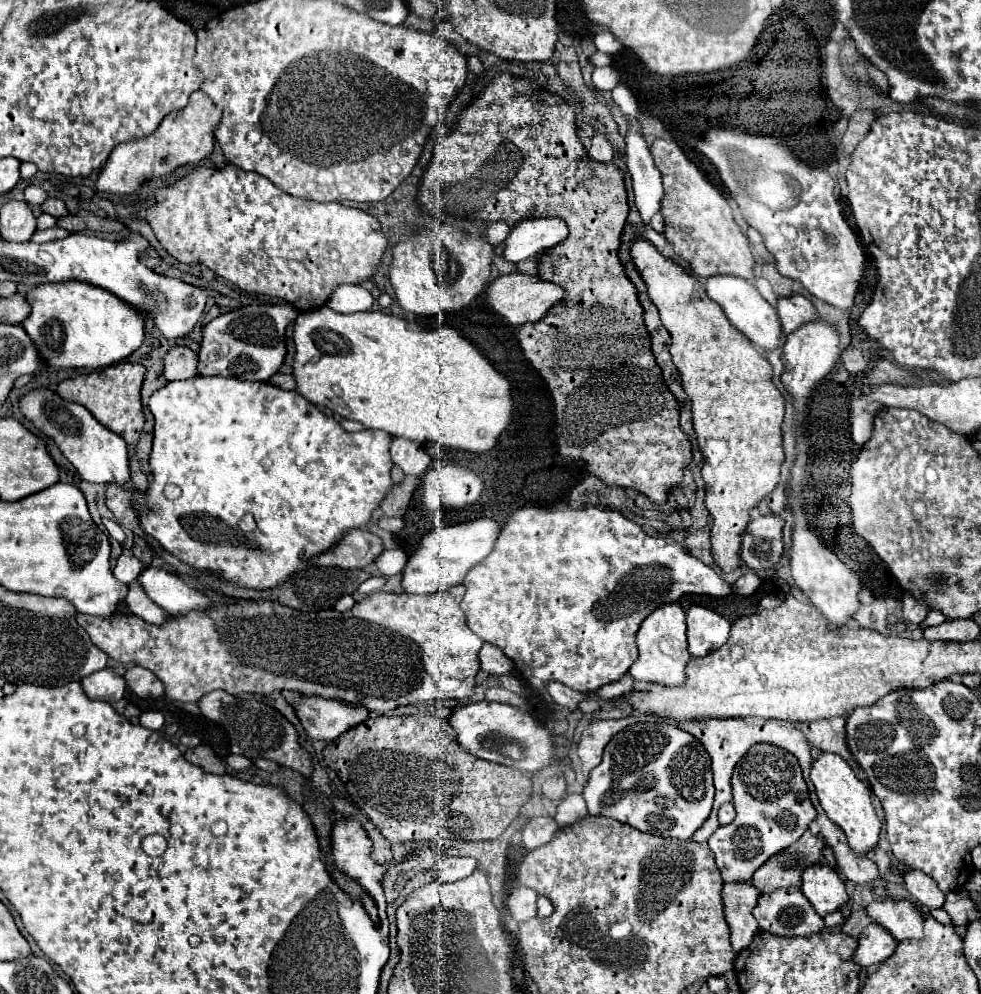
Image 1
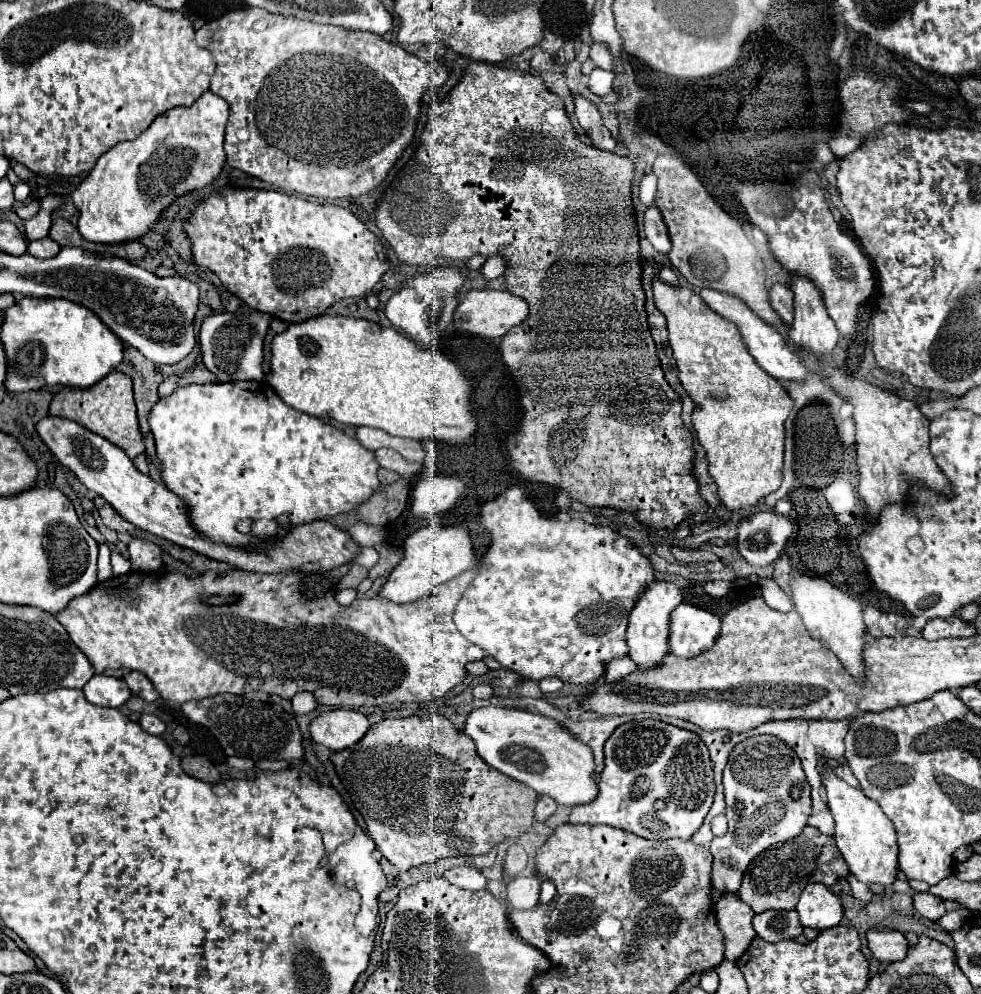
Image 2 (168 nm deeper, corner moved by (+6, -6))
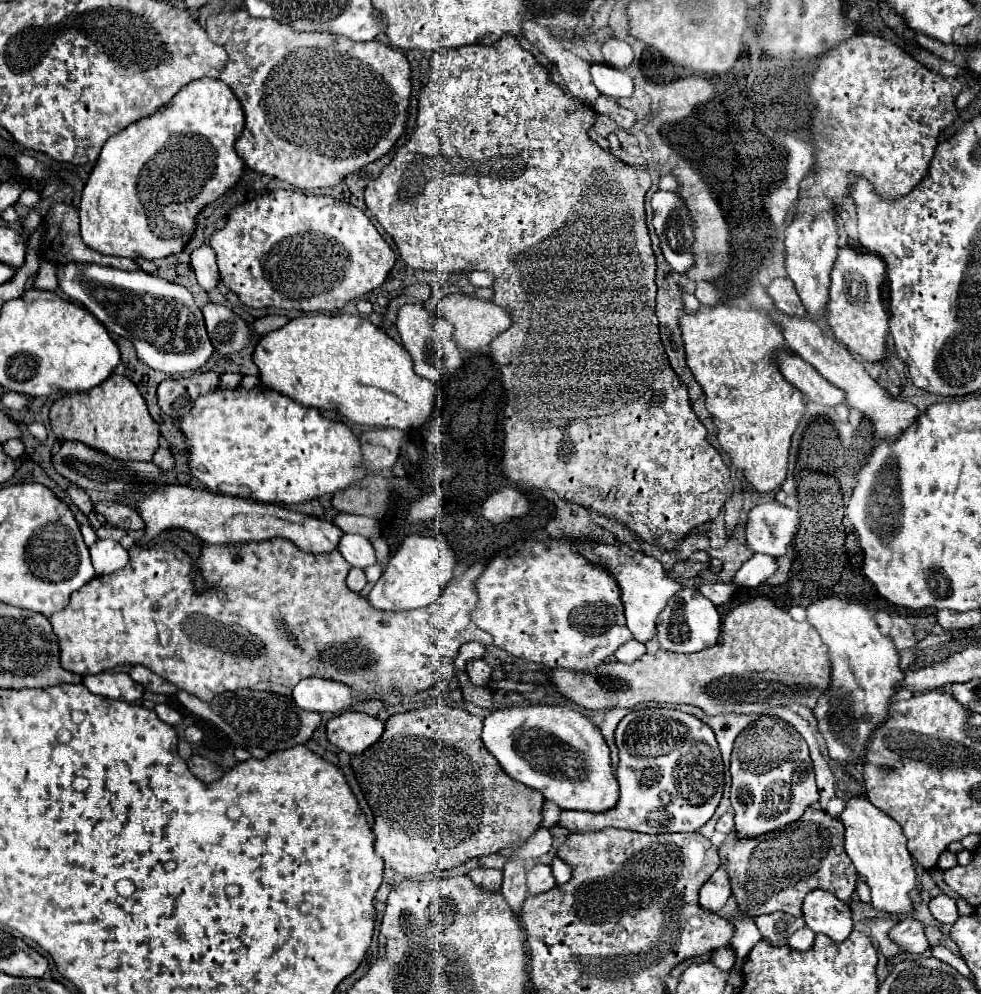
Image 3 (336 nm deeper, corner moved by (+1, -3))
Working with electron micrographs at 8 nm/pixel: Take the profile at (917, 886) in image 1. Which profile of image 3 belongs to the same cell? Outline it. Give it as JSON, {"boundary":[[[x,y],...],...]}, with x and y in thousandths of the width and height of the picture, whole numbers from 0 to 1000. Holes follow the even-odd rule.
{"boundary":[[[957,899],[953,901],[949,907],[947,907],[947,913],[949,913],[949,920],[957,926],[957,928],[973,928],[978,924],[978,915],[973,911],[973,905],[963,901],[963,899]]]}

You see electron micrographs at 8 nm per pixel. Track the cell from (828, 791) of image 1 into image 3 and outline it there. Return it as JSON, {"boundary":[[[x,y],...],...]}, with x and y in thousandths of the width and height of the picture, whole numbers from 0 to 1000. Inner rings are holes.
{"boundary":[[[867,803],[855,821],[861,829],[861,855],[874,873],[874,879],[888,893],[888,909],[904,922],[923,922],[931,918],[927,897],[933,893],[933,869],[925,855],[925,843],[912,825],[902,821],[884,803]]]}

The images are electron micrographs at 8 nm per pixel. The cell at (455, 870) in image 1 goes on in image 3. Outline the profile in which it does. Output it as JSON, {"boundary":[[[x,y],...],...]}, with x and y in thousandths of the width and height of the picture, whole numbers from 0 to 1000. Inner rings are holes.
{"boundary":[[[484,873],[478,877],[478,883],[484,887],[484,891],[492,893],[492,895],[509,895],[511,893],[511,885],[513,885],[513,877],[511,875],[501,875],[501,873]]]}

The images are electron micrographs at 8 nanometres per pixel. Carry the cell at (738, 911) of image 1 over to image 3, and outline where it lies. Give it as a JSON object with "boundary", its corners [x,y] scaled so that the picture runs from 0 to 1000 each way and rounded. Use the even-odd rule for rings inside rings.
{"boundary":[[[747,926],[749,930],[749,942],[745,946],[745,954],[751,958],[751,962],[761,964],[766,954],[776,946],[776,940],[768,926]]]}

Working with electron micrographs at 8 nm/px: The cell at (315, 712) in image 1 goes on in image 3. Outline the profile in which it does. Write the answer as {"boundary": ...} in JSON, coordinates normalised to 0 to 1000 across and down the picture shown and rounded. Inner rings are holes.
{"boundary":[[[350,716],[333,726],[333,742],[354,759],[368,759],[382,748],[392,734],[392,728],[372,716]]]}

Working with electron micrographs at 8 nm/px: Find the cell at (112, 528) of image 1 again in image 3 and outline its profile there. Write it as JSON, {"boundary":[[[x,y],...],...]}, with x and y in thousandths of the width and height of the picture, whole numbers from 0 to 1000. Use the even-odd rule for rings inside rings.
{"boundary":[[[72,487],[68,495],[73,505],[86,517],[89,518],[95,513],[94,503],[88,494],[84,493],[75,487]]]}

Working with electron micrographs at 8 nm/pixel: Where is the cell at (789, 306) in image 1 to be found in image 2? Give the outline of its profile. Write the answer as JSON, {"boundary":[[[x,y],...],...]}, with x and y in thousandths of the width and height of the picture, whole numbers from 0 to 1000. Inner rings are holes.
{"boundary":[[[791,285],[791,287],[785,291],[785,307],[787,307],[787,311],[795,317],[795,321],[797,321],[799,327],[805,327],[807,321],[809,321],[807,301],[809,301],[809,295],[807,295],[805,289],[801,289],[801,287]]]}

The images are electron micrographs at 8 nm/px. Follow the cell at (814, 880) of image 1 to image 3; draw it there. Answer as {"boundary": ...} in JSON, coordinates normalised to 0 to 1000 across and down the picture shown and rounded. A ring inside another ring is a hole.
{"boundary":[[[829,895],[821,901],[819,926],[831,940],[843,940],[849,948],[859,948],[870,938],[865,909],[841,895]]]}

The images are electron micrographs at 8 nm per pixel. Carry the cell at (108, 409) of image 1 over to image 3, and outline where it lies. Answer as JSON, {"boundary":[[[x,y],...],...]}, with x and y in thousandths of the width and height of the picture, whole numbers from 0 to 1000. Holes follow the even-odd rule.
{"boundary":[[[121,376],[91,394],[68,396],[52,408],[52,433],[62,445],[85,445],[91,451],[122,463],[153,465],[162,451],[162,427],[152,419],[150,406],[140,388]]]}

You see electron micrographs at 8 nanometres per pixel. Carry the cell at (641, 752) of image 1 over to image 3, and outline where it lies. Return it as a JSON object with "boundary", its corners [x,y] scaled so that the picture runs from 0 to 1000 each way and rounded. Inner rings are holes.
{"boundary":[[[657,710],[643,714],[629,730],[627,746],[631,753],[631,773],[629,785],[633,791],[633,803],[629,811],[621,817],[580,817],[574,815],[570,821],[570,831],[582,837],[609,837],[615,833],[635,833],[657,839],[676,837],[708,837],[729,819],[737,801],[737,765],[733,748],[727,734],[706,718],[694,716],[682,710]]]}

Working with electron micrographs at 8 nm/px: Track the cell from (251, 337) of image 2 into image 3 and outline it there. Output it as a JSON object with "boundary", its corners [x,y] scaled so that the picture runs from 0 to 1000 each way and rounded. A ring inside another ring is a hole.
{"boundary":[[[213,304],[205,312],[209,318],[213,340],[221,354],[238,356],[254,346],[254,328],[235,310]]]}

